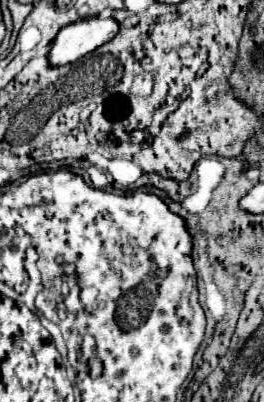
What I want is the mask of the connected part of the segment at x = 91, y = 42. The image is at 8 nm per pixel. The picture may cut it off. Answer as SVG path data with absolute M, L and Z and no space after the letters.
M89 18L87 22L85 22L85 20L77 20L77 22L73 22L73 24L61 28L59 34L55 36L53 46L51 46L49 54L47 54L49 64L51 64L51 66L73 64L73 62L77 62L79 58L83 58L85 54L97 50L101 44L109 42L117 32L119 32L119 24L117 24L113 18L105 18L105 20L103 20L103 18Z

